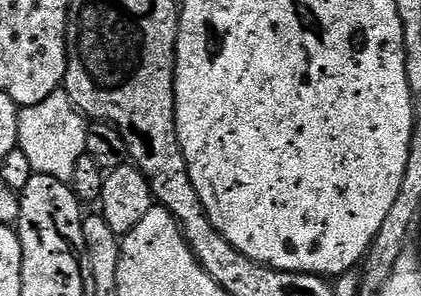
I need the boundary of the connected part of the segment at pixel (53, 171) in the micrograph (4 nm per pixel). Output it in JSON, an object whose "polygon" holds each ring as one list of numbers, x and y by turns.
{"polygon":[[62,89,50,93,50,97,46,97,46,101,38,101,38,105,20,107,18,114,20,117,18,121,18,147,19,150,26,153,26,157,30,157,33,172,49,175,55,179,71,180,74,165,78,165,78,157,86,152,89,120,80,114,79,109,73,105,70,97]]}

